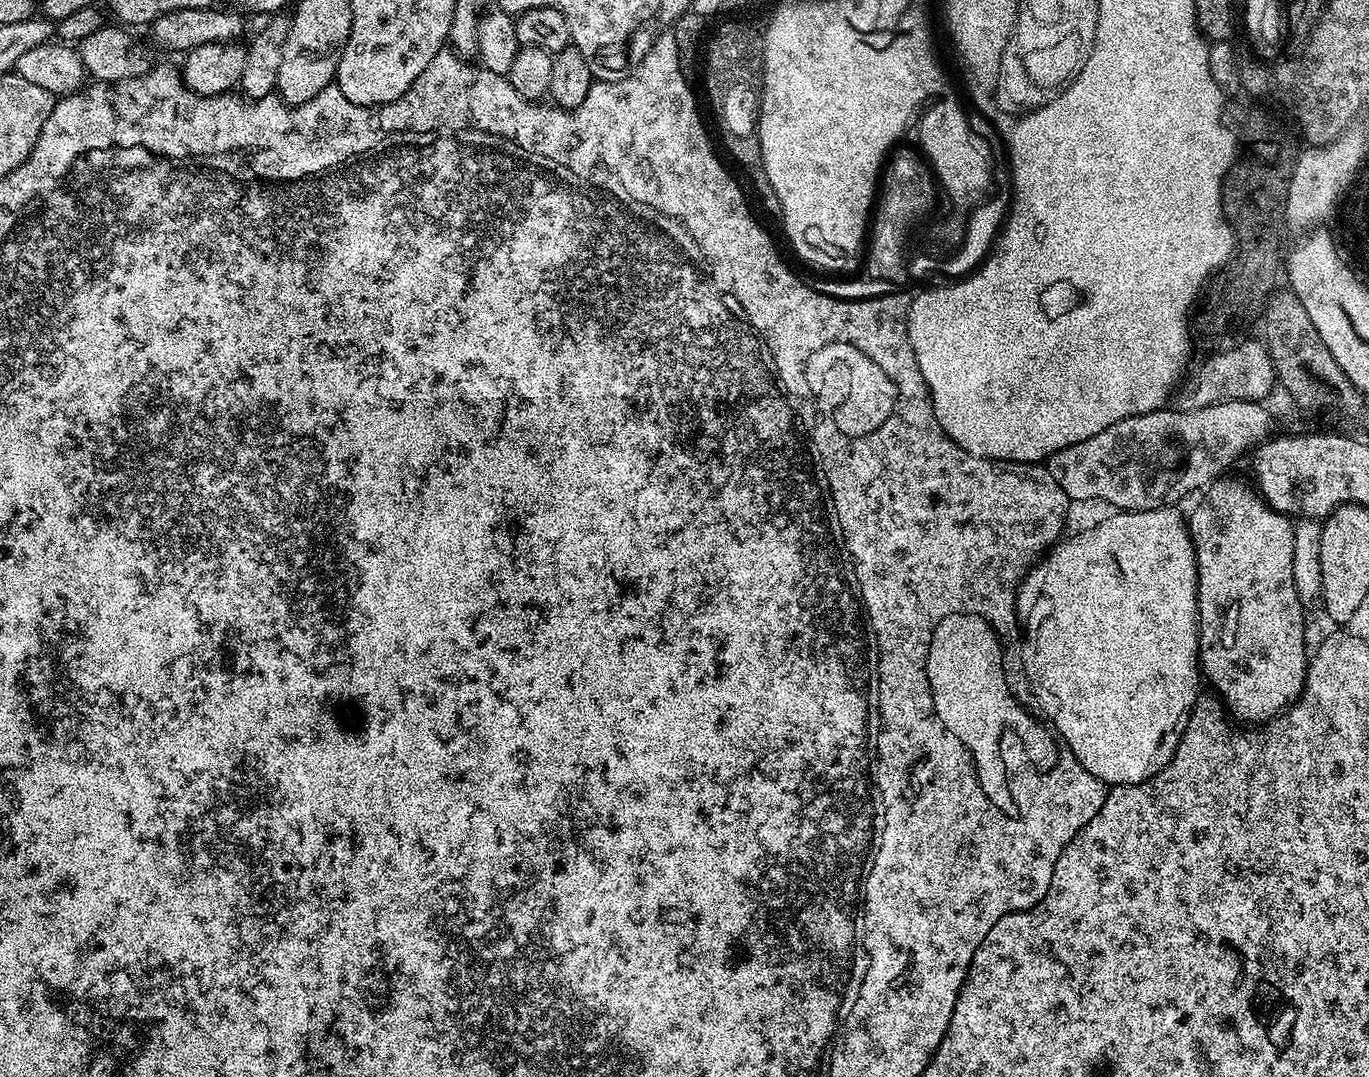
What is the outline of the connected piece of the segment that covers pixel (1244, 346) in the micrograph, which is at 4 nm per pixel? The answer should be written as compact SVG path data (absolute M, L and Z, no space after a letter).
M1245 338L1241 344L1236 344L1225 352L1216 352L1213 356L1206 357L1195 368L1196 365L1187 377L1188 385L1186 380L1183 387L1175 393L1174 404L1176 400L1175 407L1179 411L1202 410L1206 406L1214 406L1231 400L1264 402L1271 394L1272 387L1276 388L1278 384L1271 356L1265 357L1263 348L1260 348L1260 345L1256 344L1252 338Z

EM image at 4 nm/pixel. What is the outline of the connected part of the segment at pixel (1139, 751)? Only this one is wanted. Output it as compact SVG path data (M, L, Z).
M1169 506L1145 512L1113 511L1113 516L1106 517L1101 524L1096 524L1069 540L1061 539L1043 559L1032 565L1028 575L1018 585L1016 615L1023 621L1022 636L1026 641L1026 663L1028 674L1032 678L1031 691L1036 692L1045 710L1052 715L1051 727L1058 733L1060 740L1065 740L1061 741L1074 754L1074 758L1078 758L1080 765L1094 774L1094 778L1109 786L1141 784L1166 767L1176 752L1178 742L1186 730L1186 722L1202 692L1196 551L1192 545L1192 535L1188 533L1185 513L1180 513L1180 510L1179 507Z

